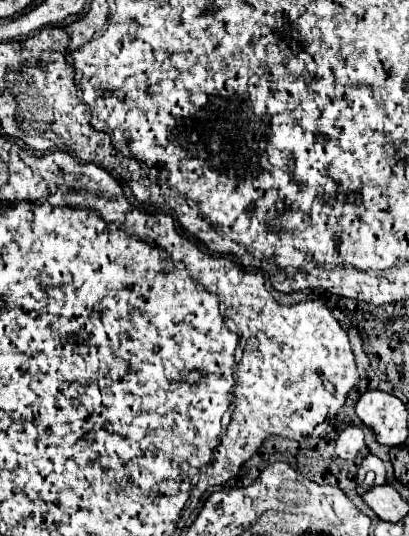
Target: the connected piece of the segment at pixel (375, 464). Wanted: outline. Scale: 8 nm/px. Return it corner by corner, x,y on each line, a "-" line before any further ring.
367,455
367,457
361,461
359,473
357,473
357,485
363,483
367,471
373,471
373,473
375,473
375,483
373,483
373,485
385,485
385,467
383,467
383,463
381,463
379,457

